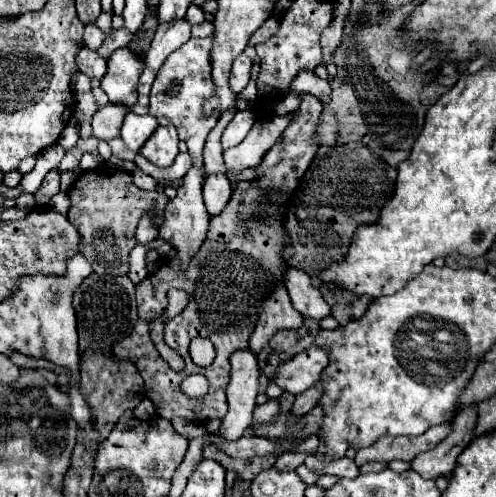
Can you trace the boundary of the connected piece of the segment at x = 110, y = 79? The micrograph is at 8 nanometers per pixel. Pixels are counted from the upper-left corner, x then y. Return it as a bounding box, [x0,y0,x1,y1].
[102,49,142,109]

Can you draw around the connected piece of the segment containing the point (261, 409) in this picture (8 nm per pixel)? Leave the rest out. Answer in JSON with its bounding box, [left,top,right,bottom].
[254,399,280,421]

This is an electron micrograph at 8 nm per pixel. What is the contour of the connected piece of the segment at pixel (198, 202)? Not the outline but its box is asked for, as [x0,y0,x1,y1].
[158,167,210,263]

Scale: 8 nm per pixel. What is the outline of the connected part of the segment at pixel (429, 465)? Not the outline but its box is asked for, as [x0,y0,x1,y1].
[410,405,478,479]

